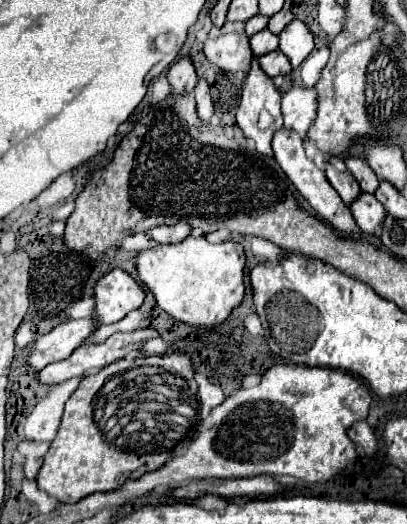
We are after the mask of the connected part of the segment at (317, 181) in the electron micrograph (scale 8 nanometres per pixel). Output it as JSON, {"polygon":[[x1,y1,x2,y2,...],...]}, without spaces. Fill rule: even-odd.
{"polygon":[[283,126,281,130,275,132,271,146,273,146,273,156,275,156,277,164,283,168,283,172,287,174,287,178,301,192,301,196,313,206,313,210,319,214,319,218,325,218,325,222,331,224,341,234,359,234,357,224,355,224,349,208,345,204,341,204,341,198,331,188,329,180,325,178,325,172,321,168,317,168,311,158,307,158,305,148,303,148,303,138,297,132,293,132,293,130,289,130,289,128]]}

